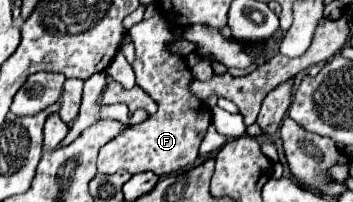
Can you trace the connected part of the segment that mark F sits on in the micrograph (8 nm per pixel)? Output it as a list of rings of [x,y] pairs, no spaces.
[[[163,16],[141,20],[129,30],[129,34],[135,46],[133,70],[137,74],[137,84],[157,102],[157,112],[139,128],[127,128],[99,150],[97,174],[115,174],[117,170],[127,170],[129,174],[153,172],[157,176],[165,176],[183,170],[197,160],[199,144],[213,116],[205,102],[191,96],[189,86],[195,80],[193,72],[187,68],[183,56],[169,52],[173,32],[169,32],[169,24]]]

